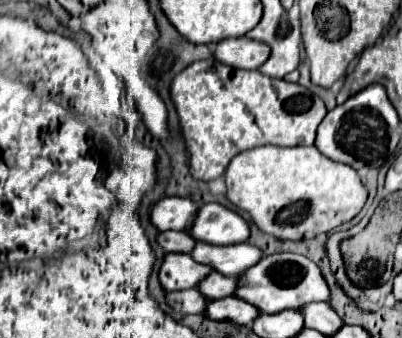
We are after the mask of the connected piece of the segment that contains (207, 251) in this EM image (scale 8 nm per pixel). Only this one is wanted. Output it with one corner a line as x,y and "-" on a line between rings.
198,242
192,250
192,258
196,262
212,266
216,272
222,272
224,276
240,276
244,274
244,270
248,270
248,266
264,258
264,250
248,242
232,246
212,246
206,242

